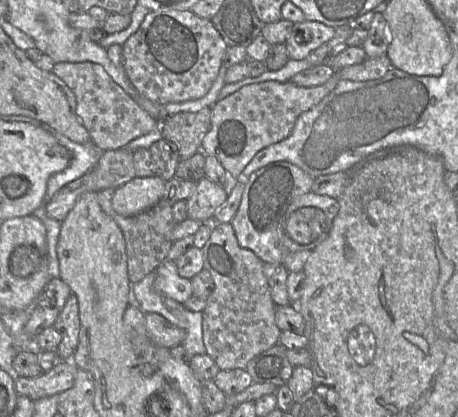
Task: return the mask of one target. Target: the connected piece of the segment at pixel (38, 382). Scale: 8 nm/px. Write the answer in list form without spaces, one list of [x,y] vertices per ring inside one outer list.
[[[61,360],[49,371],[43,372],[38,377],[16,376],[16,391],[18,394],[27,396],[33,401],[59,395],[73,386],[77,368],[71,360]]]

